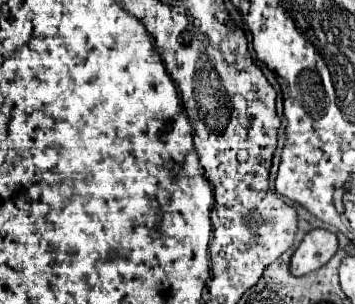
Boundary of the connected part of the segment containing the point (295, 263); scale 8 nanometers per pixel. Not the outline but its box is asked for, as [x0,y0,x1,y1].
[291,229,337,275]

